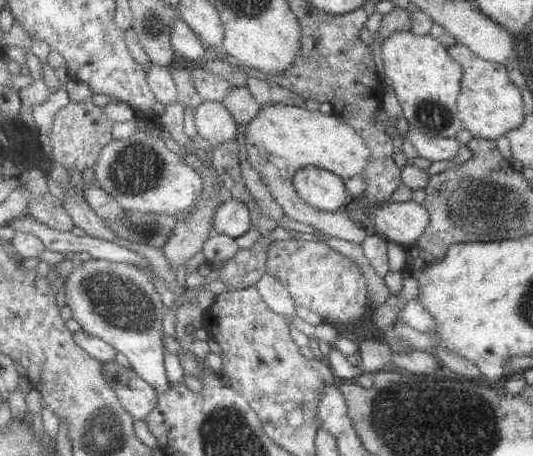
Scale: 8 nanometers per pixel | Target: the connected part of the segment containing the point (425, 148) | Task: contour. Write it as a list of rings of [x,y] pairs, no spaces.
[[[410,128],[404,138],[409,140],[417,150],[420,158],[427,158],[433,162],[448,162],[458,156],[462,143],[455,138],[443,138],[423,134]]]

